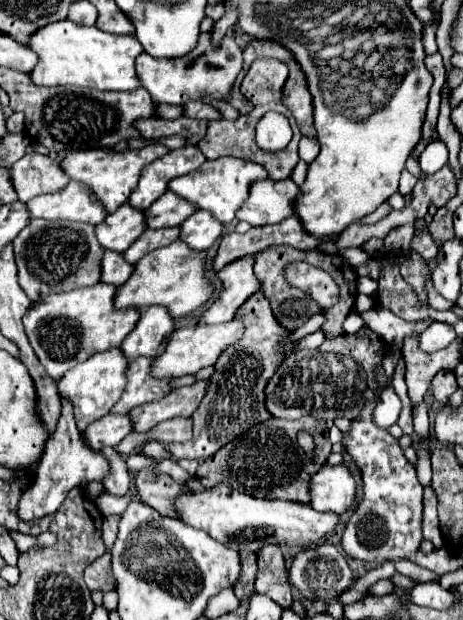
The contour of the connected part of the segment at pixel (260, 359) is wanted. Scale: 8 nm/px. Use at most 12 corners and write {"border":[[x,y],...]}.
{"border":[[262,292],[236,312],[224,350],[174,462],[208,458],[270,418],[264,386],[292,344]]}

